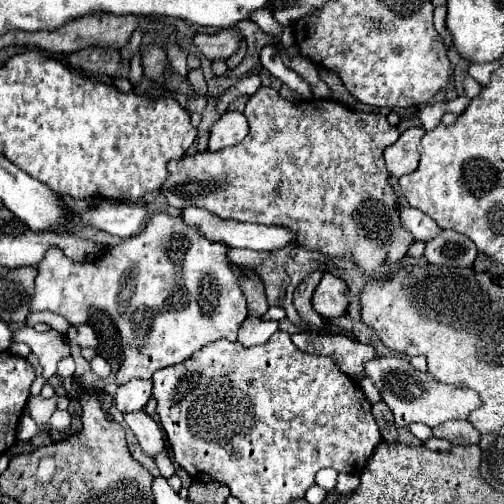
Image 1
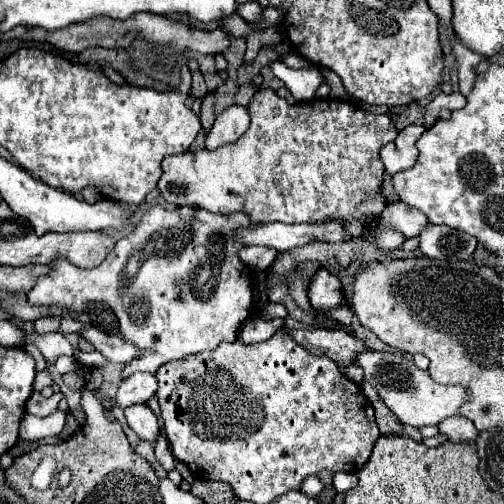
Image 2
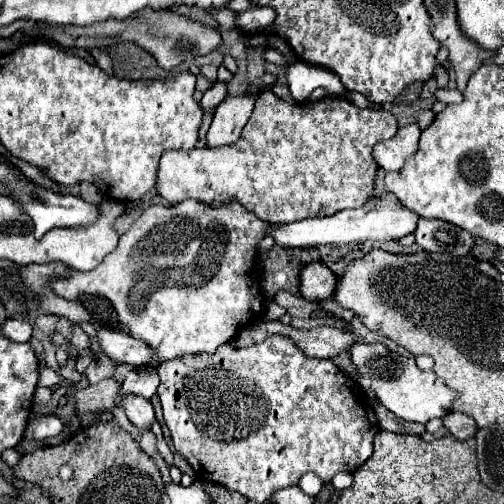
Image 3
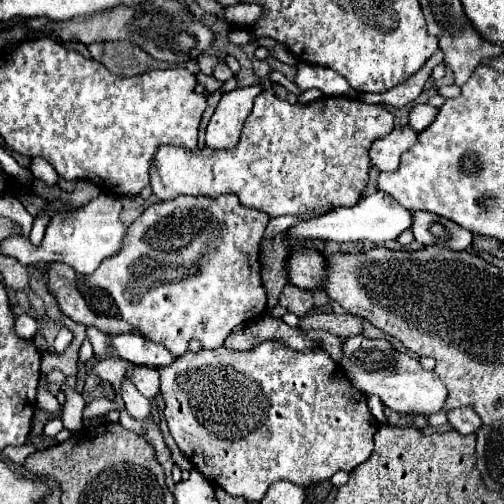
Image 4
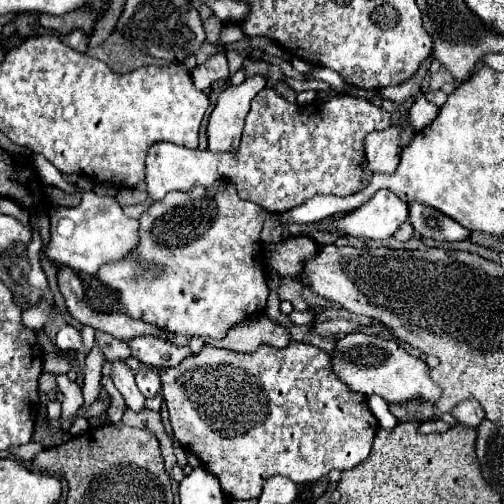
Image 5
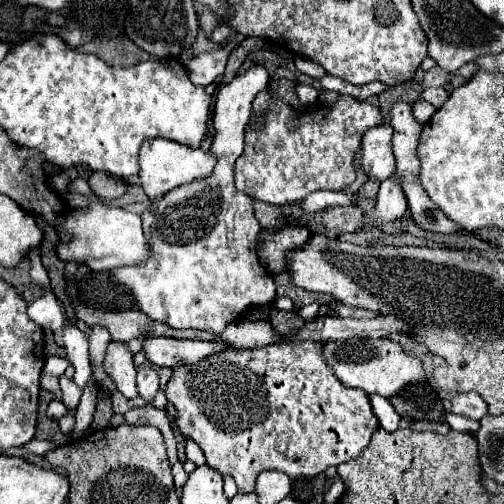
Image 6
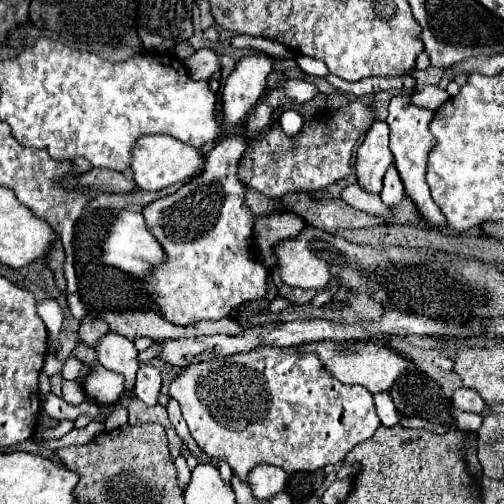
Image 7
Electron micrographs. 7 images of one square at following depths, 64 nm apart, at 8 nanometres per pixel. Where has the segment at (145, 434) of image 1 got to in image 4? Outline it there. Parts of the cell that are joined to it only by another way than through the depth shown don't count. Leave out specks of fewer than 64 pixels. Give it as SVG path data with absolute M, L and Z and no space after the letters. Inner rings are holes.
M126 378L122 380L122 400L124 400L128 414L132 414L132 418L136 418L136 420L150 418L152 402L148 398L140 396L140 392L134 388L134 384Z

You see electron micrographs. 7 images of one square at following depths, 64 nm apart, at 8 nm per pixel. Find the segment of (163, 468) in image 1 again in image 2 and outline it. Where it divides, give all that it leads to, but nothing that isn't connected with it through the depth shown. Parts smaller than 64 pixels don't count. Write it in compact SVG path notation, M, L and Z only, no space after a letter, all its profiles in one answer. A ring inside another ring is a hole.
M161 433L158 435L158 440L156 441L154 452L156 459L159 461L165 471L169 472L175 469L175 457L172 454L169 442L165 435Z

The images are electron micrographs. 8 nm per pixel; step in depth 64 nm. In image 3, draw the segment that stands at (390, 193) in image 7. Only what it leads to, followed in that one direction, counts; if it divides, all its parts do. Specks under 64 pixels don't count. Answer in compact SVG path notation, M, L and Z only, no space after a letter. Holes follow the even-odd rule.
M386 194L380 198L370 200L362 208L356 210L342 210L326 218L308 218L292 224L270 224L266 228L266 234L274 238L274 242L282 248L308 248L318 244L350 244L350 242L364 242L364 240L398 240L402 236L416 232L416 212L404 208L396 196Z

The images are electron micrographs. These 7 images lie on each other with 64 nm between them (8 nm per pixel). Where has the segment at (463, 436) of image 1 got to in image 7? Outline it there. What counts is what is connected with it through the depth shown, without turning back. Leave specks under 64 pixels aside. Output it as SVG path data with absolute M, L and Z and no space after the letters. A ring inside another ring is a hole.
M458 388L452 396L452 404L462 412L476 412L476 392Z

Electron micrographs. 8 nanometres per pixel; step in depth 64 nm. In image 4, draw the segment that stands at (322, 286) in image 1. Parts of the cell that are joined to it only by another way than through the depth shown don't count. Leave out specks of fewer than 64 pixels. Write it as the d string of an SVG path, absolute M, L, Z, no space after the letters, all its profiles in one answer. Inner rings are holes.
M300 250L292 252L288 260L288 274L291 283L302 290L316 290L324 286L326 280L326 260L320 252Z

